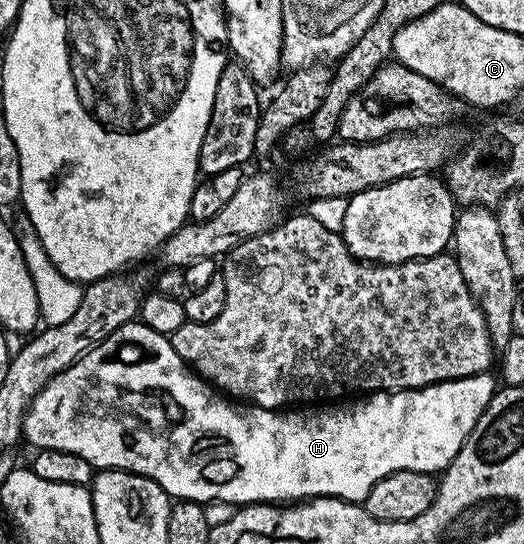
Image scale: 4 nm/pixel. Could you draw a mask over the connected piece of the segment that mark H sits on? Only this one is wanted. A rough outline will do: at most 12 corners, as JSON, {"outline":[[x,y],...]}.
{"outline":[[132,321],[23,439],[174,500],[361,503],[444,472],[482,373],[240,411]]}

